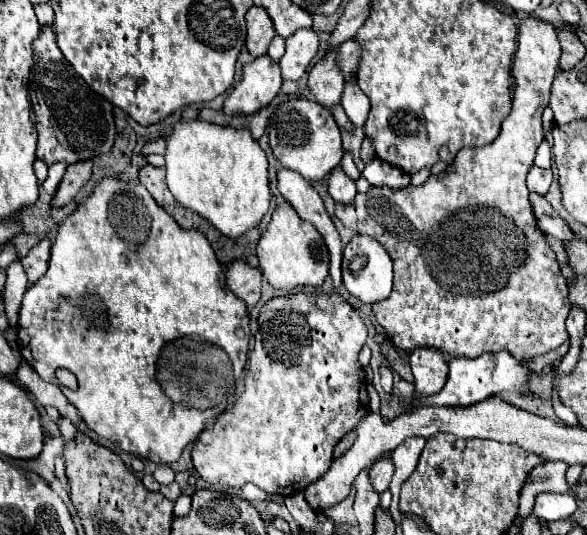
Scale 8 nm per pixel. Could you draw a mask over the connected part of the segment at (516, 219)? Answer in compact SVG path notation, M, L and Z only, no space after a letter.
M525 17L519 25L519 39L517 39L517 51L515 51L515 59L513 59L513 67L511 67L511 75L513 75L513 105L509 115L503 119L501 125L501 133L499 137L485 147L477 147L477 149L461 149L455 157L455 161L447 167L447 171L443 171L441 175L431 175L423 185L419 187L403 187L403 189L391 189L391 187L371 187L367 193L357 193L355 201L351 205L335 205L335 217L349 229L353 229L355 233L361 235L371 235L375 237L391 255L393 259L393 267L395 267L395 281L393 281L393 291L387 299L377 301L373 305L373 315L377 317L379 325L387 331L389 339L401 347L401 349L417 349L417 347L433 347L439 349L443 353L447 353L449 357L479 357L483 353L491 353L491 351L499 351L499 349L507 349L511 353L515 353L515 357L523 357L523 359L535 359L537 355L543 355L559 345L563 345L569 339L569 333L565 329L565 319L571 307L569 301L569 291L567 285L559 273L559 265L555 259L555 253L551 251L551 247L545 241L543 231L539 229L535 215L533 215L533 207L529 203L529 191L525 187L525 177L533 165L533 157L537 147L543 141L543 123L541 123L541 115L545 111L545 107L549 105L549 91L551 91L551 83L555 79L555 73L559 71L559 55L561 55L561 47L559 47L559 39L557 39L557 31L551 23L537 19L537 17Z

